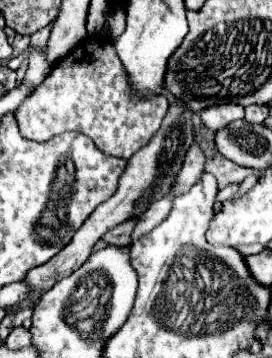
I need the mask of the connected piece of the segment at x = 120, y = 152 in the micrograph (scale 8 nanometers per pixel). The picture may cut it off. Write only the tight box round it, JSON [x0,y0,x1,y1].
[16,35,168,161]

